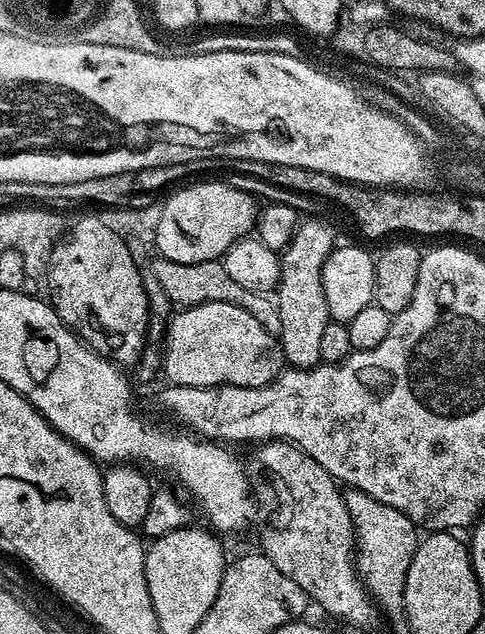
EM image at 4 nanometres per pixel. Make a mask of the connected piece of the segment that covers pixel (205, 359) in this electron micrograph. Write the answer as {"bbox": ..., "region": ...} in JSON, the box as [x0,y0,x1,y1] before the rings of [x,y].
{"bbox":[163,302,283,388],"region":[[[208,302],[207,304],[199,304],[198,306],[186,306],[178,309],[176,313],[170,317],[169,325],[165,328],[165,364],[163,367],[163,374],[164,377],[169,377],[168,381],[172,383],[172,385],[242,386],[243,388],[259,388],[263,384],[271,384],[274,382],[282,369],[283,359],[278,339],[271,332],[267,332],[267,328],[263,328],[263,324],[259,324],[259,320],[255,320],[255,316],[251,316],[251,312],[247,312],[235,304],[227,304],[226,302]]]}

